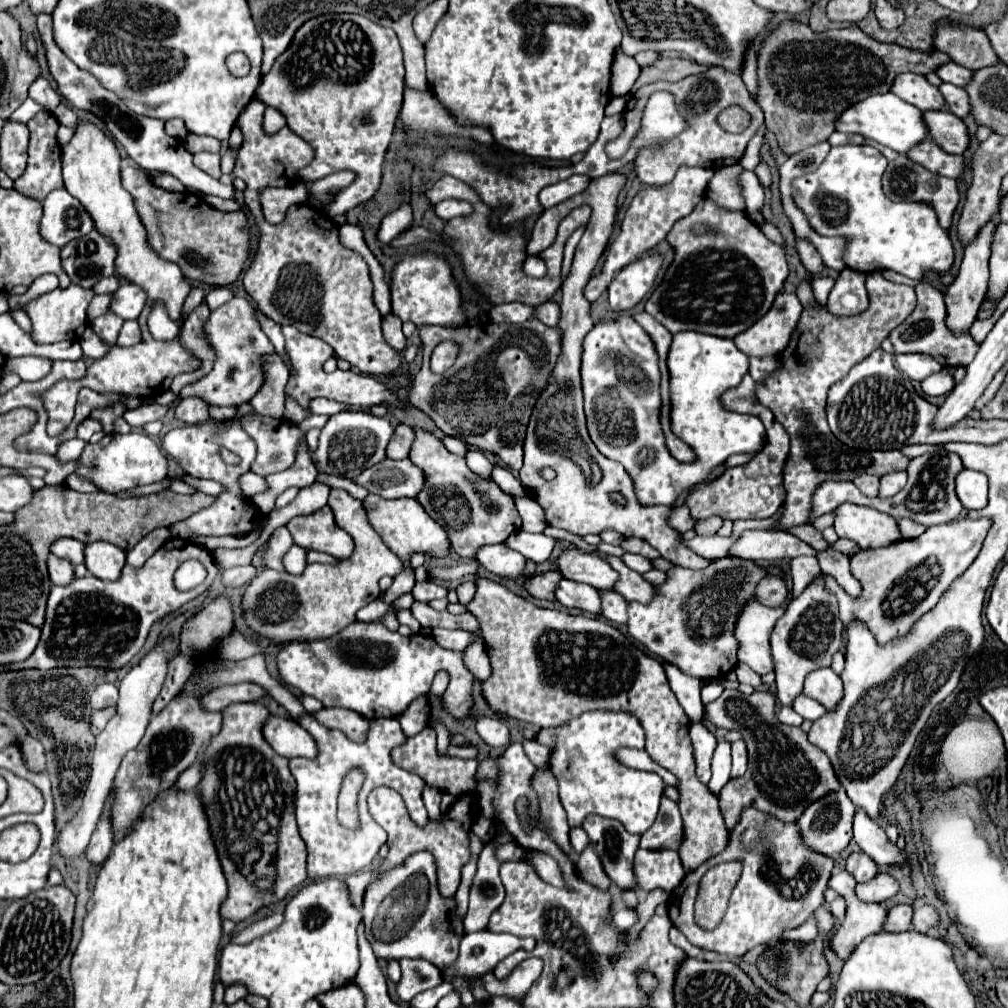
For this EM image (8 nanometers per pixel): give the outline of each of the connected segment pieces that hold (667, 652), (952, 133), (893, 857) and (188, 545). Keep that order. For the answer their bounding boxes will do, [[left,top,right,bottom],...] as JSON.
[[628,556,766,678],[924,110,968,154],[854,808,906,868],[18,538,218,670]]

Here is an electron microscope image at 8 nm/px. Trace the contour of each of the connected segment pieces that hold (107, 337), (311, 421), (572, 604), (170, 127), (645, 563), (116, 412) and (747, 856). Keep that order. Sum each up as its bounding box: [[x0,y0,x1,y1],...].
[[92,312,122,346],[297,413,329,433],[556,578,600,614],[166,118,188,140],[620,552,652,572],[90,402,126,434],[668,810,832,956]]

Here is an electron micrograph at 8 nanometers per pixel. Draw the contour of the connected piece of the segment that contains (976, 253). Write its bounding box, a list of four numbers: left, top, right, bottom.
[944,222,996,336]

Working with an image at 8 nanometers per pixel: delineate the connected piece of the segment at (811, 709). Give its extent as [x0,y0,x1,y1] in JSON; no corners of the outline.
[792,696,826,722]

